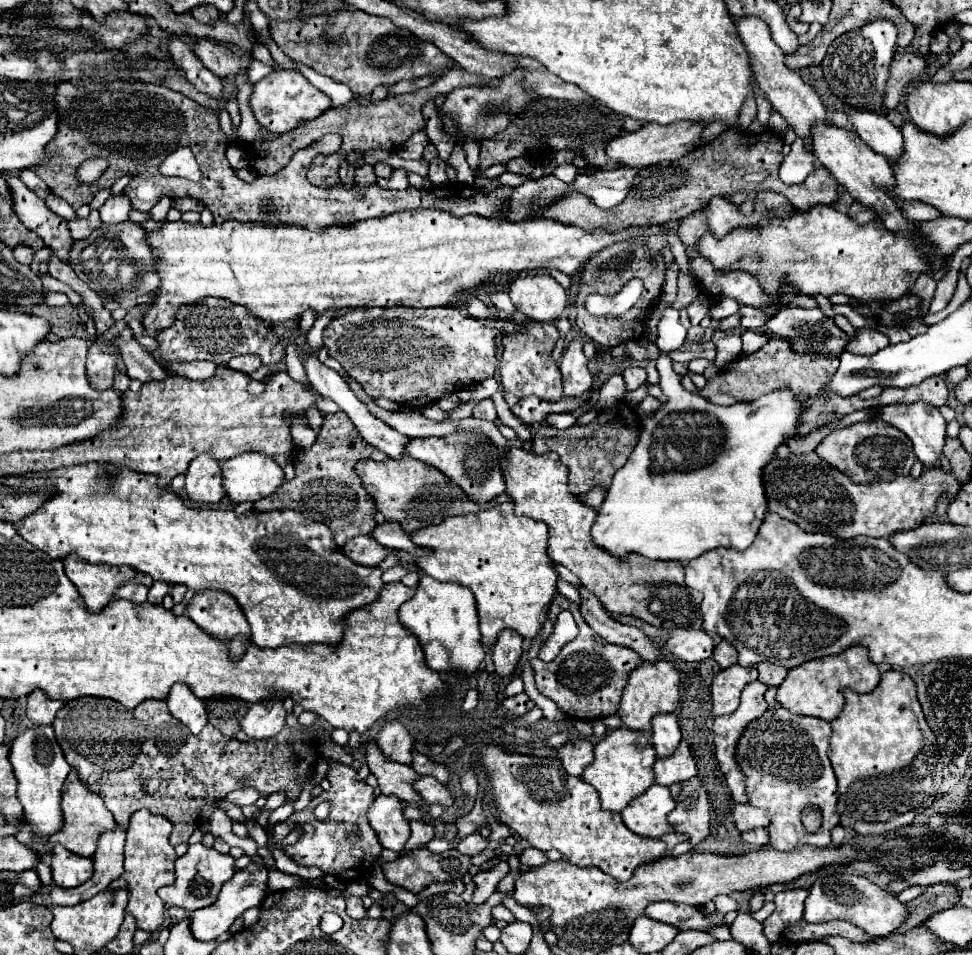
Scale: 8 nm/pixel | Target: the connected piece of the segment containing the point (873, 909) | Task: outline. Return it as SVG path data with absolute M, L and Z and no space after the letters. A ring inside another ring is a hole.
M824 874L818 876L810 888L806 898L804 920L806 922L830 922L830 920L846 920L870 936L888 936L896 932L908 916L908 908L890 892L876 886L864 876L852 874Z

